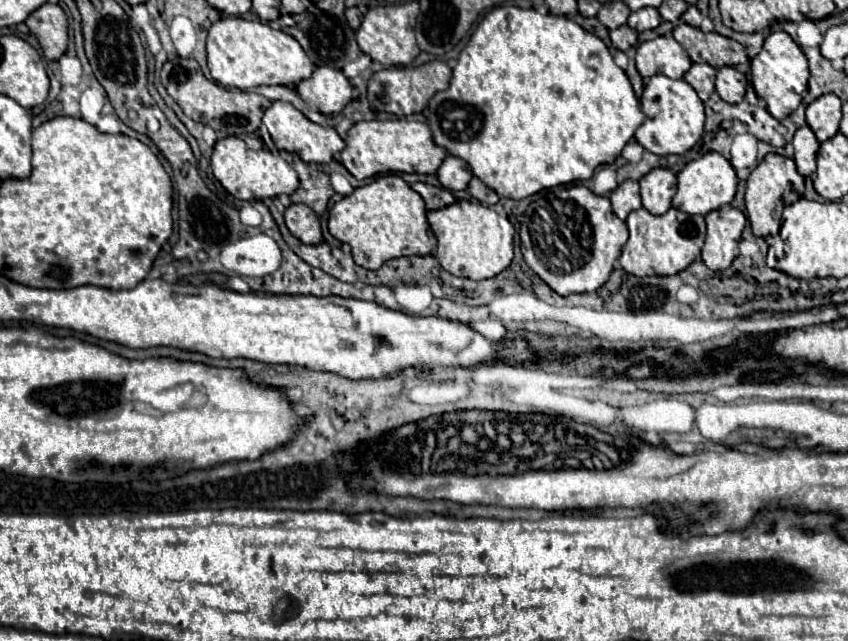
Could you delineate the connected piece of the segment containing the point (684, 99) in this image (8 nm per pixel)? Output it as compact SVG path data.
M663 74L649 78L641 96L641 110L645 114L645 122L637 128L635 140L645 150L657 156L683 154L689 148L693 148L703 134L703 102L685 80L671 80Z

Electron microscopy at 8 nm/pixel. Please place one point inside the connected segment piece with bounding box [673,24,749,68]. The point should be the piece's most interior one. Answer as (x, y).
(713, 48)

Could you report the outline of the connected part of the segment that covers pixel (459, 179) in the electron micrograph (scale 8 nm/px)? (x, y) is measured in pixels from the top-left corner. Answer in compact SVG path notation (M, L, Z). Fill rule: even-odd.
M447 156L437 172L437 178L445 188L455 192L455 190L467 190L469 182L473 178L473 172L463 158Z

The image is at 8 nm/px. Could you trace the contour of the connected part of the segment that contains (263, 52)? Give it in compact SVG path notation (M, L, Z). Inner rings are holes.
M237 16L221 18L215 22L215 26L211 26L207 36L207 60L213 80L227 88L239 90L261 84L297 86L301 80L309 78L315 68L315 64L293 36L281 30L273 30L269 24L251 22Z

